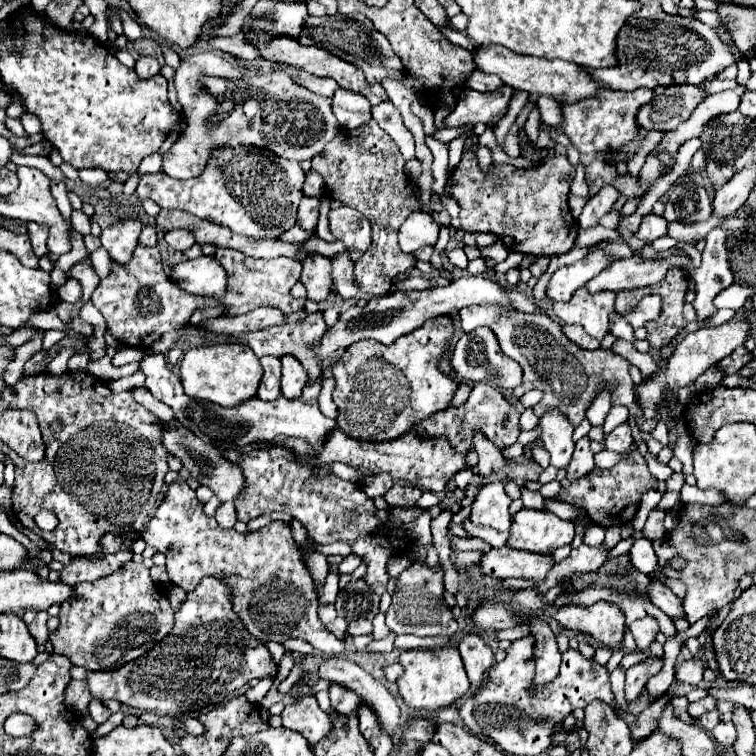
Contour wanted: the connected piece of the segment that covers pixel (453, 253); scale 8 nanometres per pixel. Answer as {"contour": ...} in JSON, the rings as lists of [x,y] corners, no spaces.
{"contour":[[[453,248],[453,250],[445,250],[443,252],[445,254],[445,258],[451,262],[451,264],[455,264],[457,268],[467,268],[467,256],[465,256],[465,252],[461,250],[461,248]]]}

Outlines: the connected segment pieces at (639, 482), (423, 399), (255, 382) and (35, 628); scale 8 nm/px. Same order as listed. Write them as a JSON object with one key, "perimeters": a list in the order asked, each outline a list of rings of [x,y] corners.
{"perimeters":[[[[633,452],[627,458],[623,458],[619,464],[615,464],[611,470],[595,468],[591,474],[575,480],[571,488],[561,490],[559,500],[583,508],[595,524],[609,528],[609,526],[623,526],[629,520],[633,520],[633,516],[639,510],[641,496],[651,488],[657,488],[657,478],[653,478],[653,474],[647,470],[645,458]]],[[[439,316],[389,348],[383,348],[383,344],[375,340],[351,344],[333,364],[333,402],[339,408],[339,428],[357,440],[393,440],[411,430],[417,420],[445,410],[457,392],[457,382],[445,376],[437,366],[441,356],[449,350],[453,334],[451,316]]],[[[225,342],[211,346],[193,346],[179,364],[181,384],[187,396],[209,400],[219,406],[237,406],[241,400],[253,398],[263,376],[263,368],[253,350],[245,344]]],[[[43,610],[43,612],[39,612],[37,616],[35,616],[35,620],[29,624],[29,632],[33,634],[33,638],[39,642],[39,644],[43,644],[45,640],[47,640],[47,612]]]]}

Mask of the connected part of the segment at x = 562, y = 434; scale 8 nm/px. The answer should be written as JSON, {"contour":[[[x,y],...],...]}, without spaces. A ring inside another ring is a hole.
{"contour":[[[547,412],[539,426],[531,432],[521,430],[519,442],[525,446],[529,442],[535,442],[537,438],[543,440],[545,450],[551,454],[551,466],[555,468],[567,468],[575,450],[573,442],[573,424],[561,416],[561,412]]]}

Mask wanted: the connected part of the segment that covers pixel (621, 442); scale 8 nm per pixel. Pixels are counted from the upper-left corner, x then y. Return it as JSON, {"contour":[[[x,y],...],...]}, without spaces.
{"contour":[[[625,422],[625,424],[617,426],[609,436],[605,436],[605,442],[607,442],[607,450],[617,452],[621,456],[627,456],[629,454],[629,448],[633,444],[633,436],[631,436],[629,424]]]}

